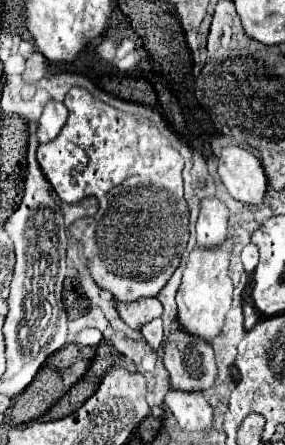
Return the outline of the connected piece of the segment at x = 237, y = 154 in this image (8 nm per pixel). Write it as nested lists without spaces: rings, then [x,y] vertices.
[[[222,148],[218,158],[218,176],[226,190],[244,204],[262,204],[266,194],[266,176],[260,160],[246,148]]]

